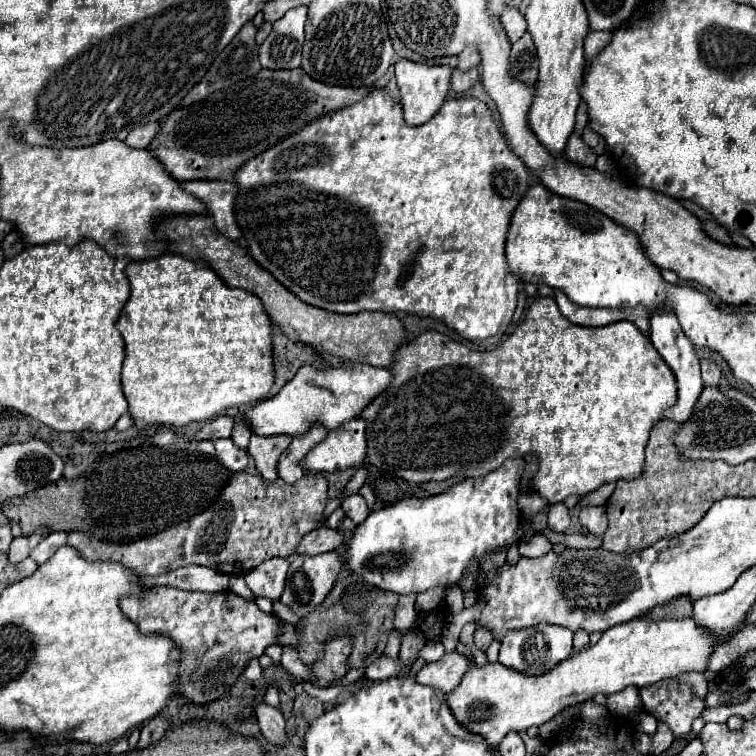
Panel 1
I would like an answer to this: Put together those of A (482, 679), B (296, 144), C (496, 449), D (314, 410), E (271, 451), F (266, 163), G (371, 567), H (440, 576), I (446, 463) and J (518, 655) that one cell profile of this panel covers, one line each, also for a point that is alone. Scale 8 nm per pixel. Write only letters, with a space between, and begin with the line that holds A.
A
B F
C I
D
E
G H
J

